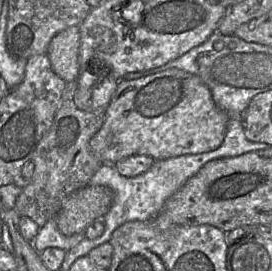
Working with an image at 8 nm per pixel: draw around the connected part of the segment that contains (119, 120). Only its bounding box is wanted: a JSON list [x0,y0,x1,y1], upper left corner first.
[90,68,230,164]

